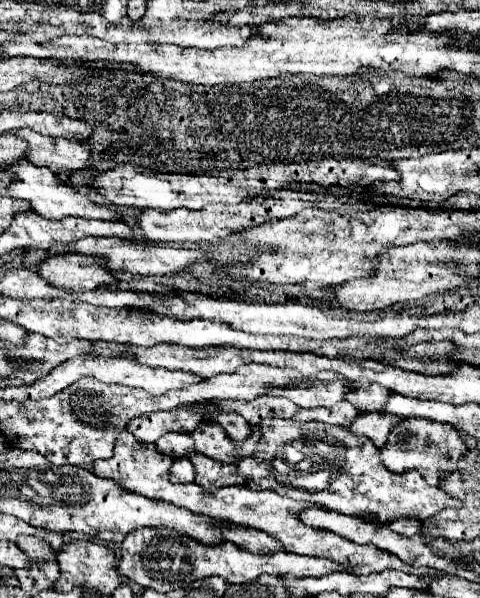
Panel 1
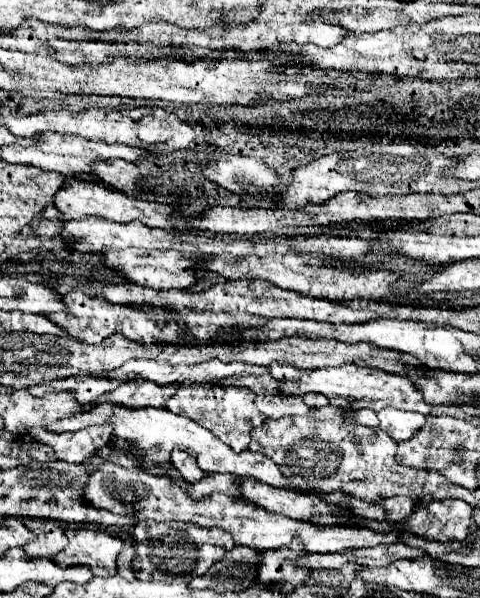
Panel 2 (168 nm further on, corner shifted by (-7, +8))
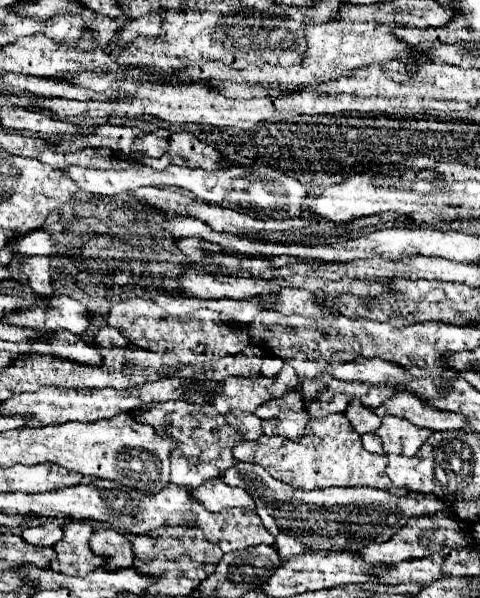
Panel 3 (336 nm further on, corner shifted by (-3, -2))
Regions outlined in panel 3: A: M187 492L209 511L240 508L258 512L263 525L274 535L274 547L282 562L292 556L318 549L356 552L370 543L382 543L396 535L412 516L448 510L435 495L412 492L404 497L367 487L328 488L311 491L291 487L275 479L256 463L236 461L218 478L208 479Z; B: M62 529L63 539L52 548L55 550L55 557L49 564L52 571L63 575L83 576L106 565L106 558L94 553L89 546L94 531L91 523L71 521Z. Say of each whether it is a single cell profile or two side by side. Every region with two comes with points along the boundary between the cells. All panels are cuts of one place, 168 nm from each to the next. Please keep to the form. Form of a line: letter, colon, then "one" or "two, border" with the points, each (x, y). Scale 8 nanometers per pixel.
A: two, border (217, 478), (232, 486), (242, 487), (251, 496), (258, 511)
B: one

